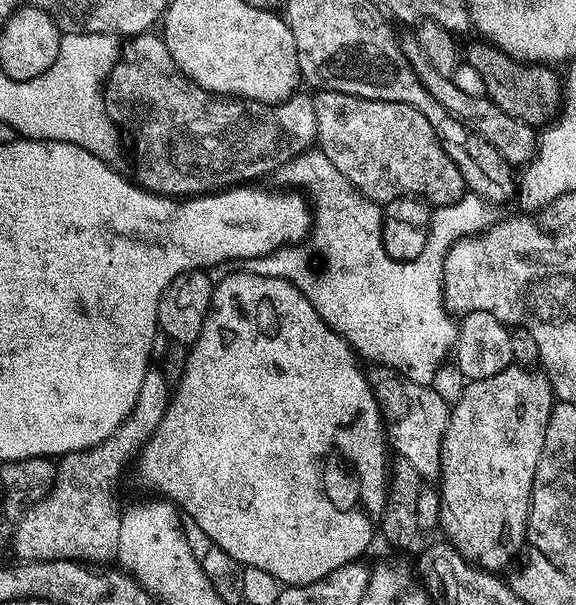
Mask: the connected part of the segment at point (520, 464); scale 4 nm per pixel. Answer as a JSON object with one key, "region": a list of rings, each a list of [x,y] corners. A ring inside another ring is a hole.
{"region":[[[513,366],[494,374],[494,378],[473,380],[463,386],[460,397],[456,404],[454,400],[448,413],[440,451],[439,527],[448,535],[447,543],[468,563],[485,570],[507,569],[517,555],[515,552],[526,544],[534,470],[538,470],[542,438],[554,403],[552,384],[543,371],[532,373],[527,367]]]}

